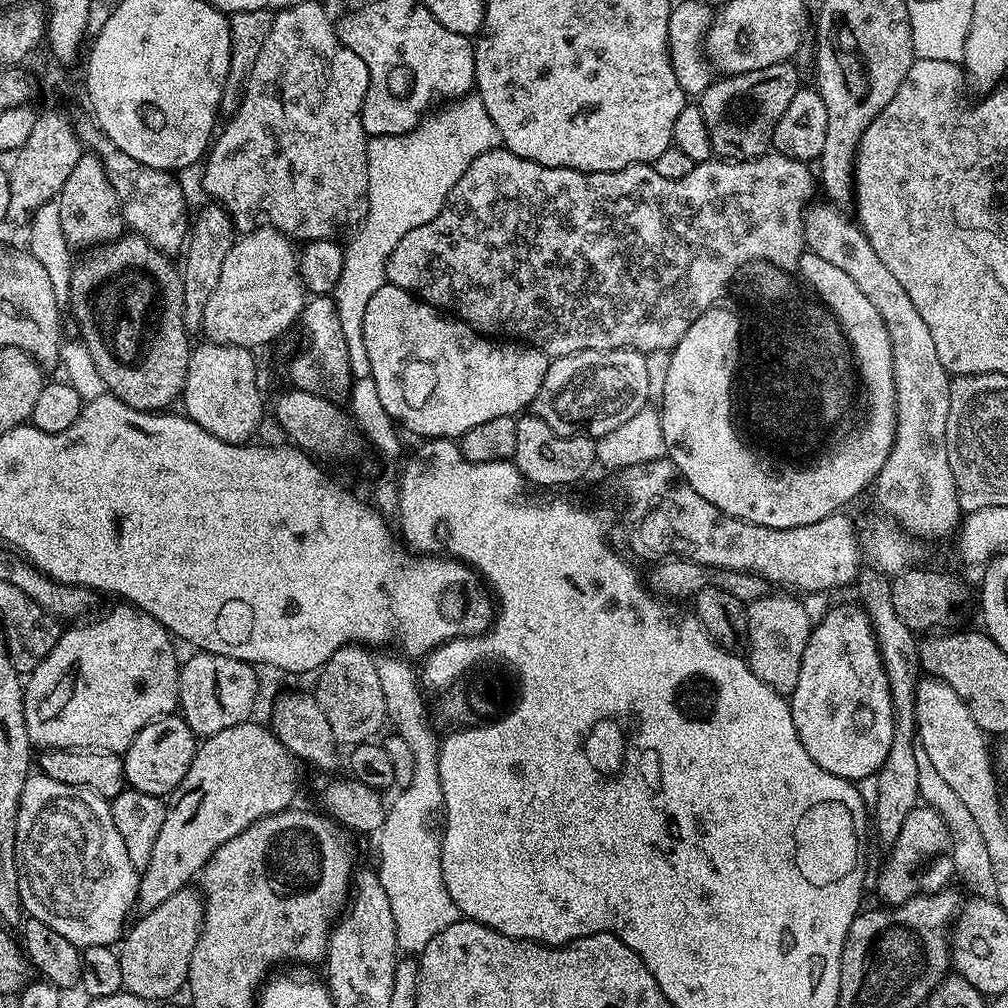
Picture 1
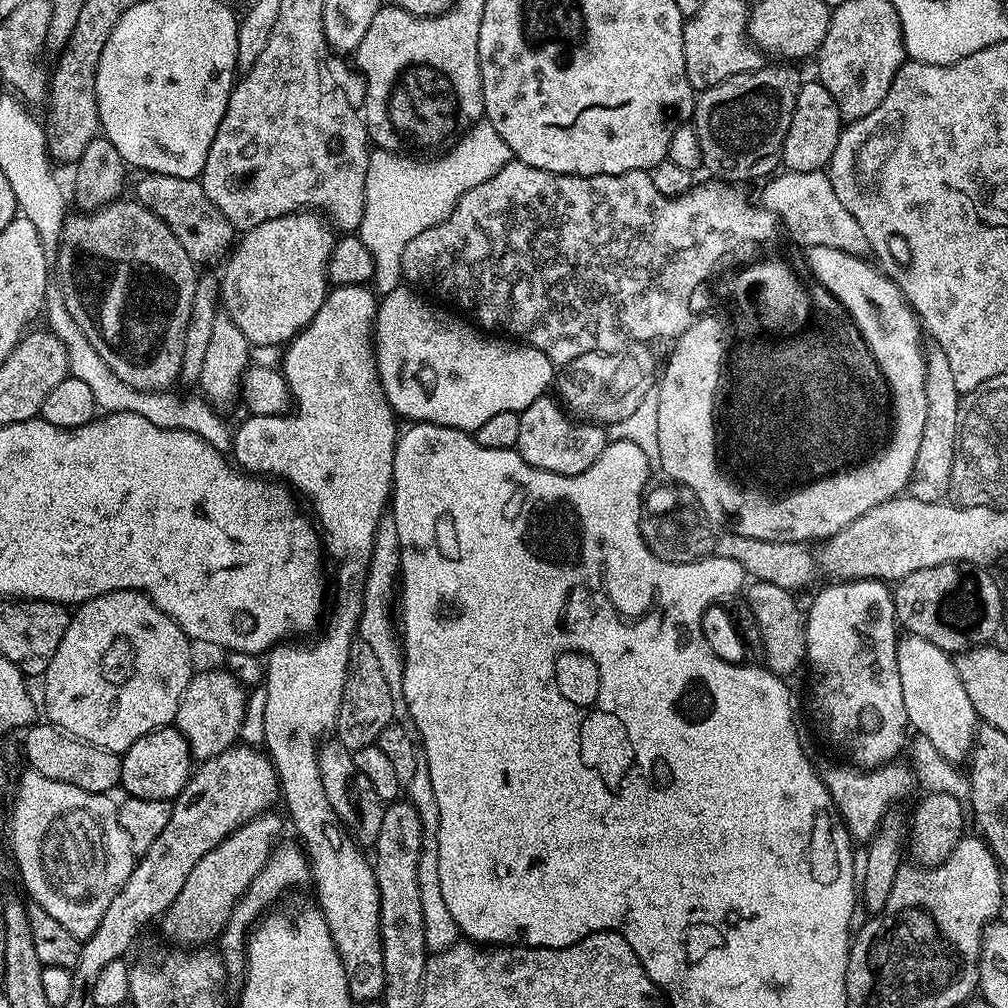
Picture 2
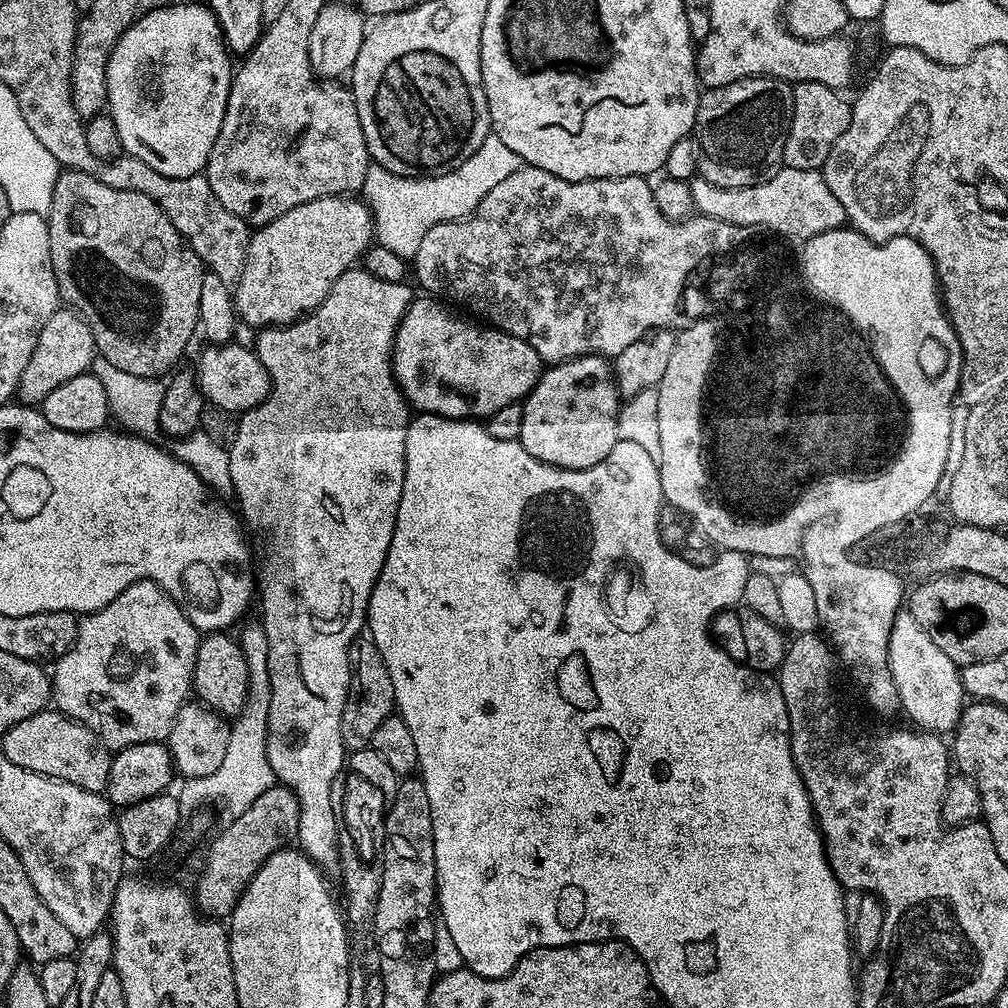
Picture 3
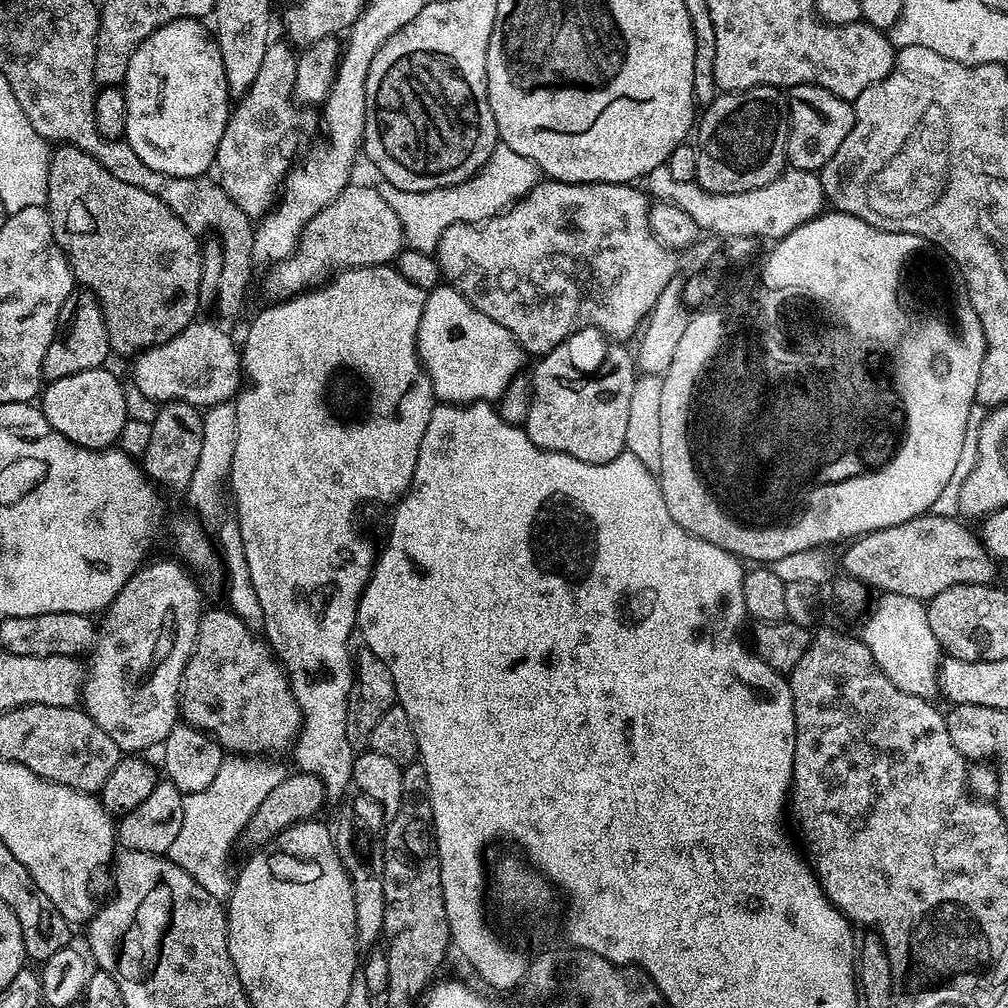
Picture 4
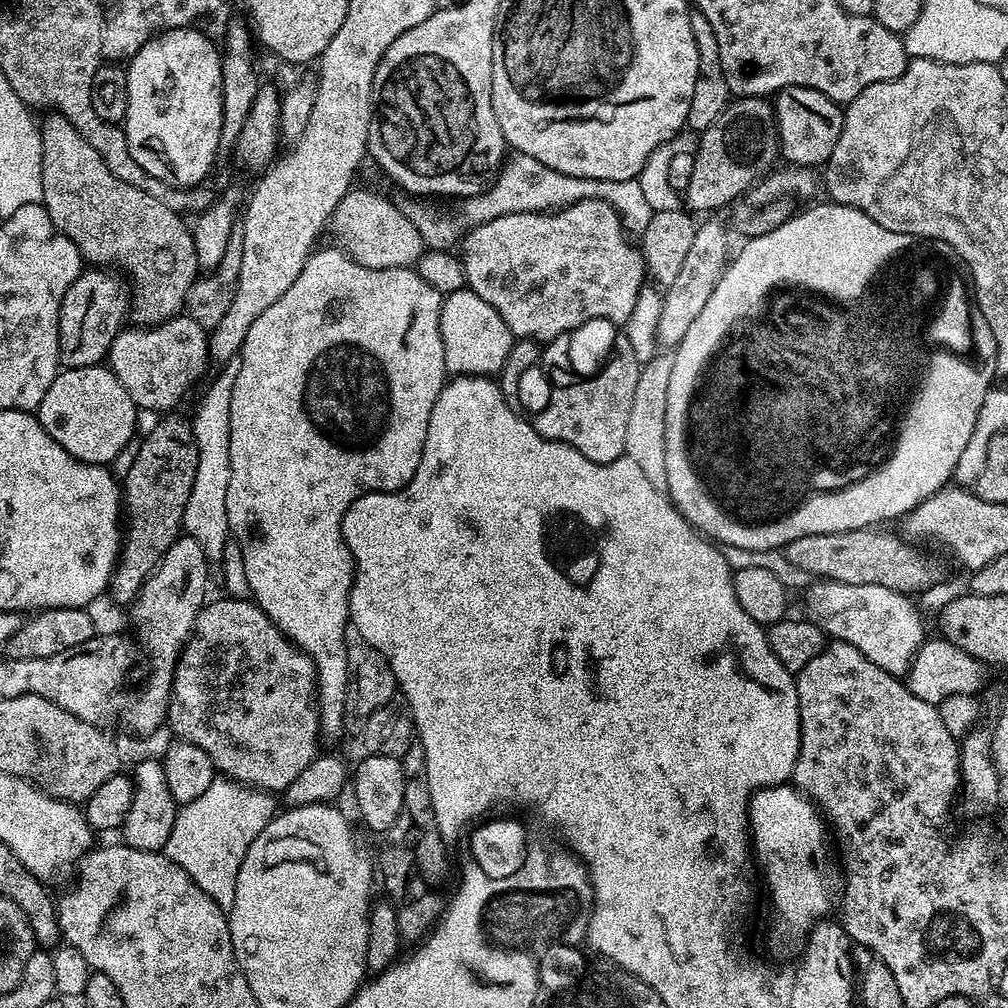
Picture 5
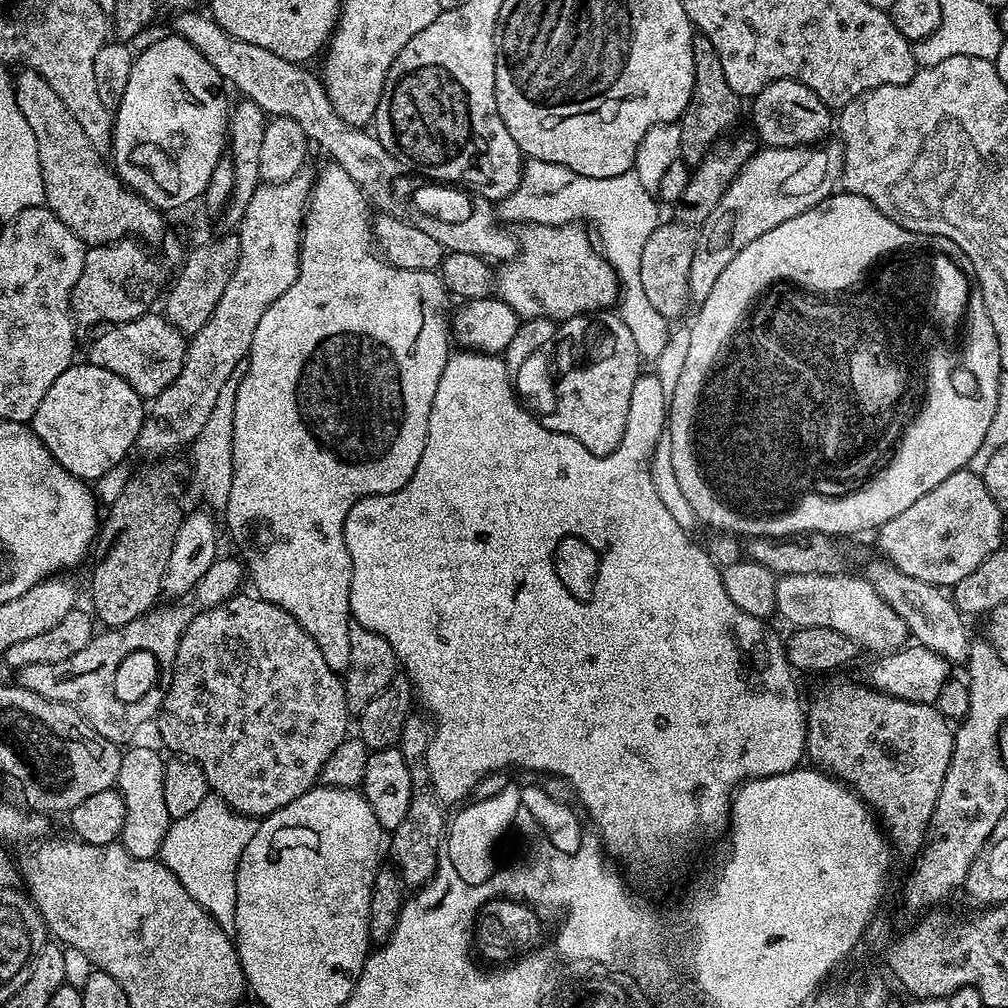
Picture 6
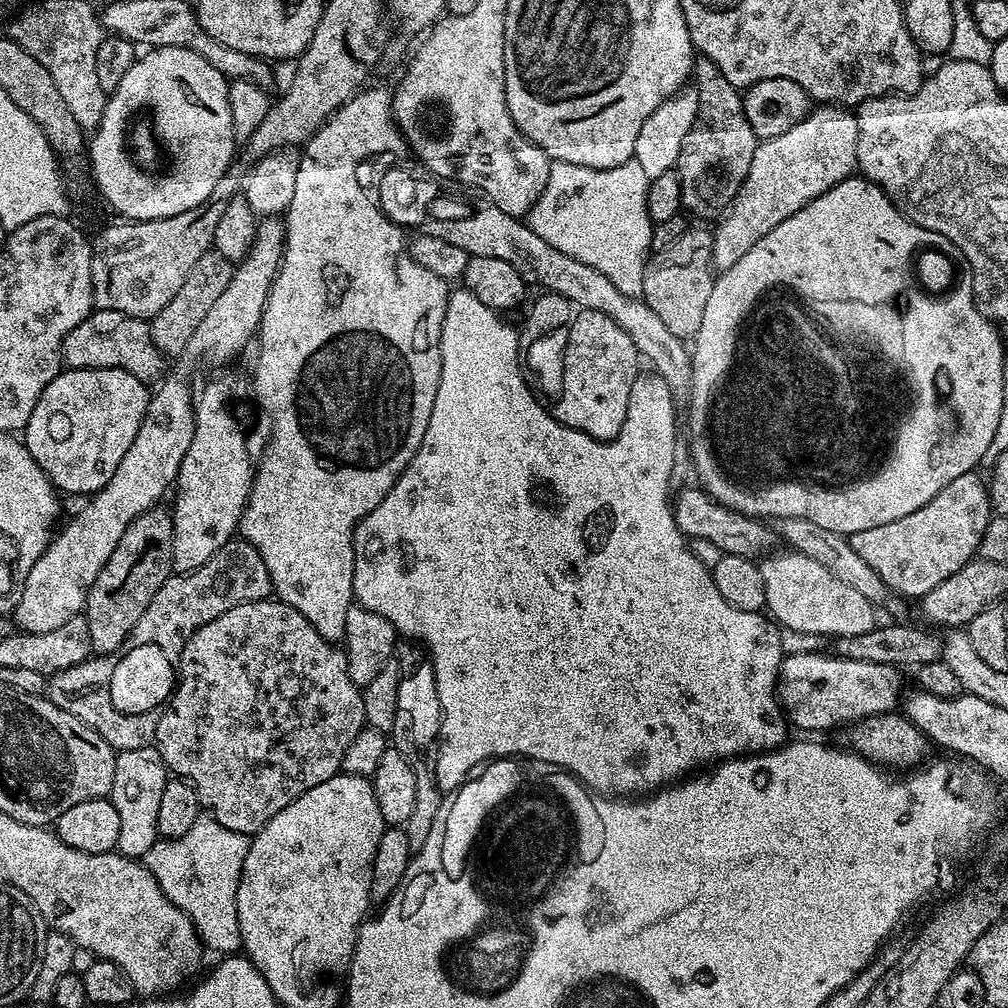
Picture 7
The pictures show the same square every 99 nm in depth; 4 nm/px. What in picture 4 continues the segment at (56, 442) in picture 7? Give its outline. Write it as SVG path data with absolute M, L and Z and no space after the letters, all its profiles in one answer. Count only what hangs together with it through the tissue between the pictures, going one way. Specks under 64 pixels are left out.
M101 366L51 381L43 389L38 407L44 413L46 422L50 422L50 426L54 426L54 430L58 430L58 434L70 442L83 448L111 448L123 434L124 423L130 420L125 391L108 366Z

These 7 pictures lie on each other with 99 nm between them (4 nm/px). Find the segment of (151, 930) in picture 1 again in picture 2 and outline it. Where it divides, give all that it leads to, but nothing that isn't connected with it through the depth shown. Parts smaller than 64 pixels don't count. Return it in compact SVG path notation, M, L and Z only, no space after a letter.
M269 810L255 816L225 840L218 842L218 846L214 846L210 854L202 854L202 858L198 858L194 870L186 874L186 882L182 885L182 890L178 890L178 898L174 898L162 917L164 932L176 943L173 945L208 946L223 932L234 906L243 898L245 890L250 882L254 882L262 866L266 866L272 849L281 839L280 831L283 830L285 821L281 813L277 812Z

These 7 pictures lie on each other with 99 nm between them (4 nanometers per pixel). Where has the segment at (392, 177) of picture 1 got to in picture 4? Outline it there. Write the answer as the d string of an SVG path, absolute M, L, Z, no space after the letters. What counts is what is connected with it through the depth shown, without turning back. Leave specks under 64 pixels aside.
M497 143L490 158L468 180L454 186L446 186L438 190L415 192L414 190L398 190L398 186L384 182L379 185L382 198L386 198L386 206L394 210L398 222L404 231L404 243L407 247L419 252L435 253L440 235L455 224L482 222L491 216L497 216L506 208L511 208L521 200L535 184L539 184L542 173L530 158L522 158L510 146Z

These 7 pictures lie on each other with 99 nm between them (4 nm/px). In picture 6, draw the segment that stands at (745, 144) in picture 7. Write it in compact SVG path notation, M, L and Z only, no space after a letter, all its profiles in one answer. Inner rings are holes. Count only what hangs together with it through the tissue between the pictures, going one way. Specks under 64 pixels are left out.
M696 34L692 37L694 50L694 90L690 102L678 123L680 126L680 155L690 166L700 163L704 153L725 135L724 132L736 120L740 112L741 97L730 90L726 74L722 70L722 58L710 42L710 38ZM724 132L724 133L723 133Z

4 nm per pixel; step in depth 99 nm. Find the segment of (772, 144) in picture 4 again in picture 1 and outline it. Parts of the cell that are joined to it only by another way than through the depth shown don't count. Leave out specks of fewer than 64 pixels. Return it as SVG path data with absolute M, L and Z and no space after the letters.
M785 62L762 66L762 70L750 70L746 74L713 79L709 88L698 97L698 103L702 116L706 118L706 130L710 130L710 146L717 157L726 160L753 160L772 148L774 126L778 126L778 118L786 114L786 106L790 106L794 94L798 94L802 86L800 72L794 65L795 63Z

